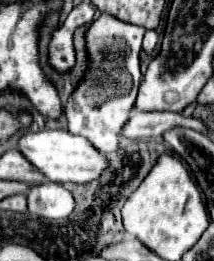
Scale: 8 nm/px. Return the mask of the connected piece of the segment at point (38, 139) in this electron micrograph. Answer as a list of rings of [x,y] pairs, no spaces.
[[[41,130],[41,132],[25,132],[19,142],[17,142],[19,152],[37,168],[41,174],[51,180],[51,182],[77,182],[85,184],[97,178],[101,170],[107,166],[107,158],[101,156],[89,142],[87,138],[73,136],[67,130]]]

